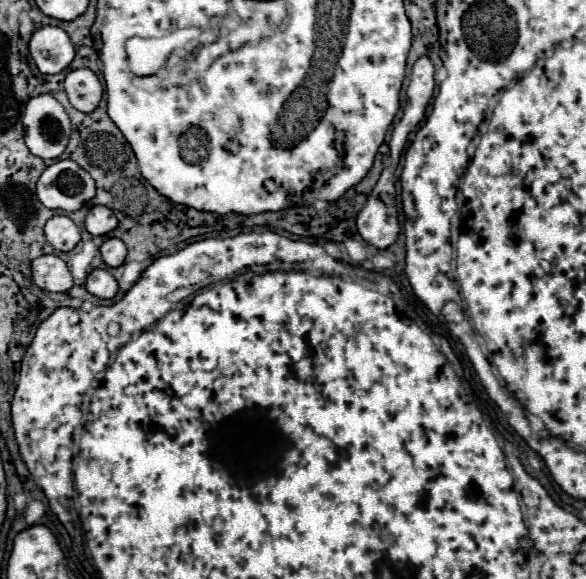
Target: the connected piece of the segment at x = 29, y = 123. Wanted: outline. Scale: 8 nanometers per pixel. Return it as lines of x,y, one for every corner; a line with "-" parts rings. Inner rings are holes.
52,95
32,97
24,113
26,145
32,155
42,159
58,159
70,139
70,119
64,107

